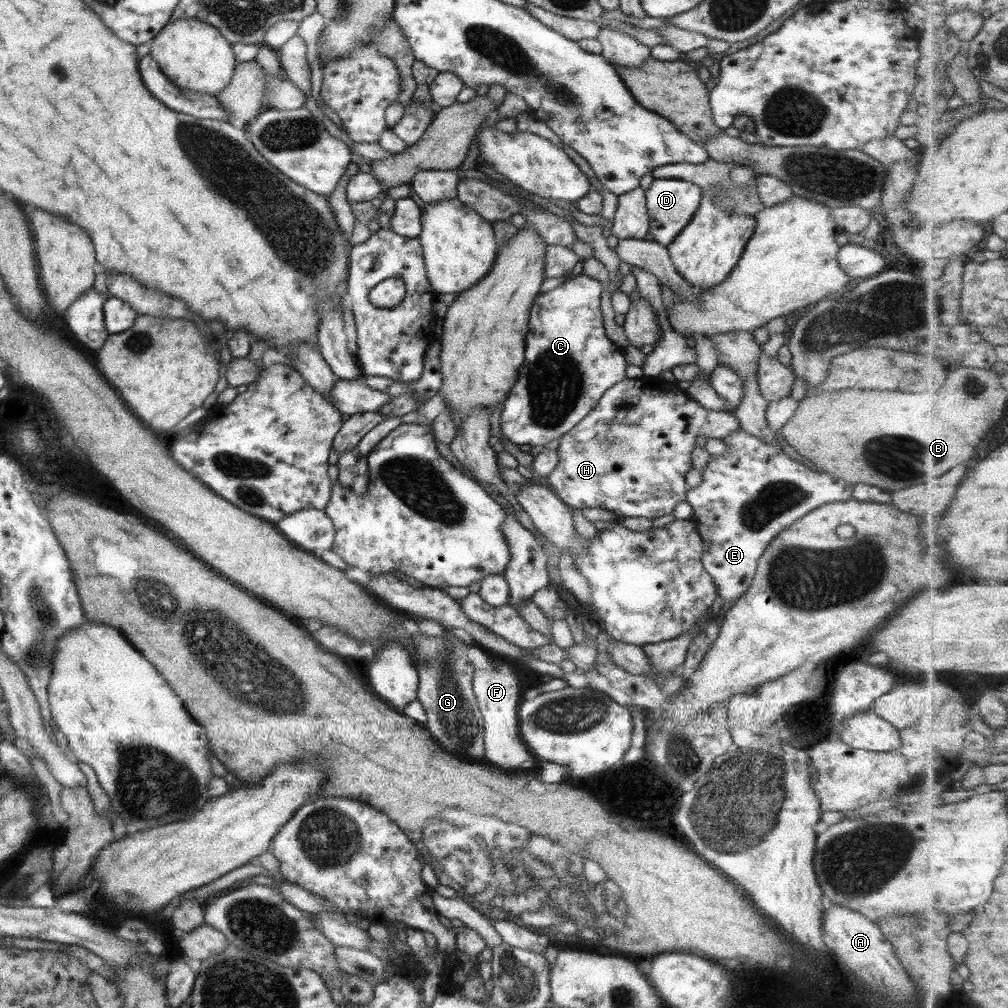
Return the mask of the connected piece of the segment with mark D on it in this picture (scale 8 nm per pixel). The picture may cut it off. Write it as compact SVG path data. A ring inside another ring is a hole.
M654 178L649 188L644 190L646 198L646 211L649 219L647 238L662 244L664 247L673 240L681 228L691 218L694 210L697 210L702 189L691 182L666 178Z

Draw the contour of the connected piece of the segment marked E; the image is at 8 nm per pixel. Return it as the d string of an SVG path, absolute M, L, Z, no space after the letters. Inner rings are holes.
M741 427L729 432L720 441L728 451L717 458L709 458L705 468L701 470L701 483L694 488L688 488L684 501L693 510L689 520L694 524L702 542L702 569L712 578L721 600L733 602L751 584L757 559L780 530L818 506L851 499L853 485L828 472L813 472L805 468L803 464L789 458L792 456L789 451L782 451L777 445L763 442Z

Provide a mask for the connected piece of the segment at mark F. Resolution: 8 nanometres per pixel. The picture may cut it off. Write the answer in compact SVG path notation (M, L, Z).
M488 655L492 668L474 669L472 676L472 693L480 710L483 725L484 760L493 765L510 771L529 771L536 768L536 762L519 738L517 732L517 709L522 694L515 672L505 662Z

